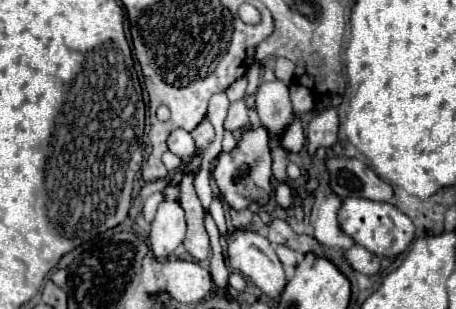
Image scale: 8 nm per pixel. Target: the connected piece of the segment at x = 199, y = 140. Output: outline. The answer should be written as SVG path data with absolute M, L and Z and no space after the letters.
M204 118L204 120L198 124L198 128L192 130L192 138L196 140L196 146L198 146L200 150L206 150L206 148L212 144L212 140L214 140L214 126L210 124L210 120Z

